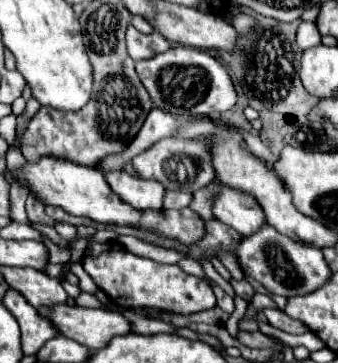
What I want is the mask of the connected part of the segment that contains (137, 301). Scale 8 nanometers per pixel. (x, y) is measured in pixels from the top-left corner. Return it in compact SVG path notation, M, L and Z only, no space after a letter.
M91 240L83 254L83 268L119 308L157 308L177 314L195 314L217 304L215 294L205 280L183 272L179 266L167 266L135 256L119 242L99 244Z

